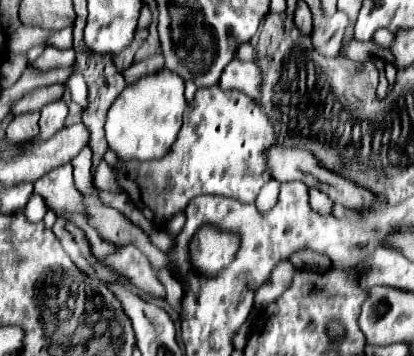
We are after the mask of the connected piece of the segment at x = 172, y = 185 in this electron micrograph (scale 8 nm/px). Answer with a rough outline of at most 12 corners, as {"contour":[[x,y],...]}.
{"contour":[[198,88],[160,160],[116,184],[154,226],[200,194],[252,204],[276,134],[238,90]]}

